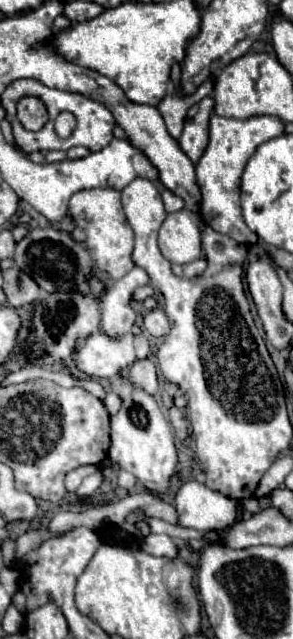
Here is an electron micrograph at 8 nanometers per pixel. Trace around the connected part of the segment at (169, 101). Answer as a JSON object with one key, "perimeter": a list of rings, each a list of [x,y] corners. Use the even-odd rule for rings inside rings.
{"perimeter":[[[209,79],[205,81],[204,85],[200,85],[195,93],[189,96],[165,96],[161,100],[161,104],[157,106],[165,124],[167,124],[167,132],[177,140],[181,136],[181,130],[183,130],[183,120],[185,120],[185,114],[189,108],[202,100],[204,97],[209,96],[213,92],[214,80]]]}

